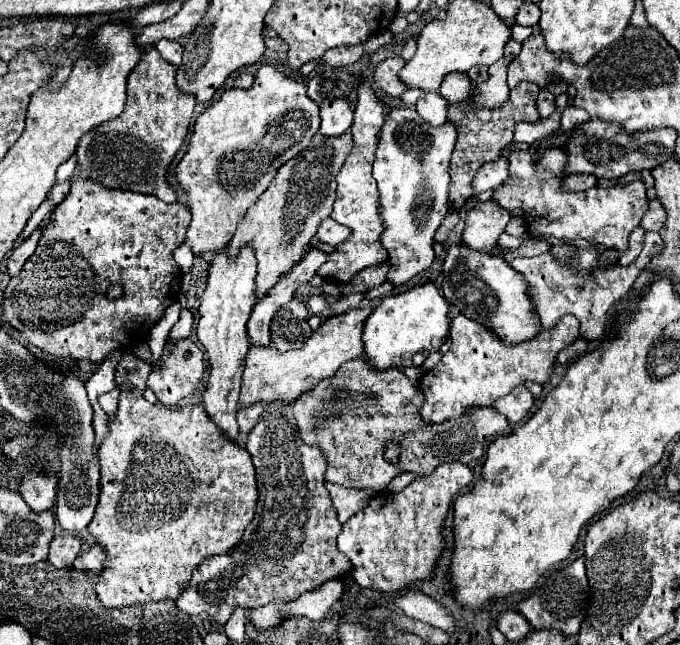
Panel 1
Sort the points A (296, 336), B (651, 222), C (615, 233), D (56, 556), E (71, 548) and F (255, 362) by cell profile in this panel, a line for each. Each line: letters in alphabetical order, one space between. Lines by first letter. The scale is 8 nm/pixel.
A
B
C
D E
F

